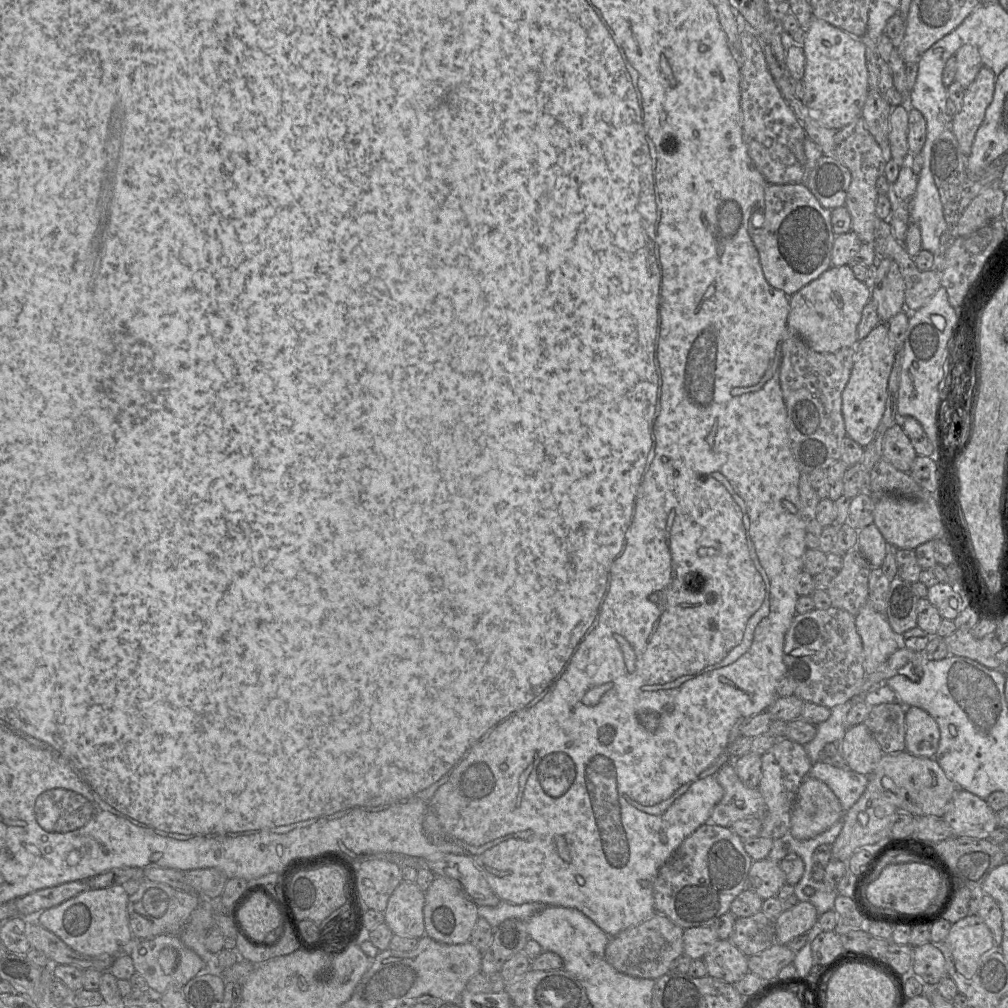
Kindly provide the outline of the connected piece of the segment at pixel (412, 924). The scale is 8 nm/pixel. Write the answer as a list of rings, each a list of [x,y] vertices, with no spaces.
[[[402,881],[391,894],[384,916],[394,935],[413,938],[426,935],[425,892],[416,882]]]

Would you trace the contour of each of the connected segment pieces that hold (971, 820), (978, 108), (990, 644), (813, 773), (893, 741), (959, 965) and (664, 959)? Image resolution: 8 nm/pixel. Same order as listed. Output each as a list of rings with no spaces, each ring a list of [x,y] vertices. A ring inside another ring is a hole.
[[[958,789],[955,792],[953,798],[948,803],[942,818],[951,827],[954,837],[987,839],[998,827],[997,813],[988,806],[986,800],[961,789]]]
[[[983,66],[966,88],[961,108],[949,125],[964,156],[970,154],[976,132],[993,100],[996,78],[990,68]]]
[[[956,630],[945,637],[944,641],[949,656],[965,657],[990,669],[997,669],[999,666],[996,655],[1004,648],[1004,645],[996,636],[978,639],[970,631]]]
[[[821,761],[812,765],[807,777],[824,782],[837,796],[844,813],[858,801],[869,780],[869,775],[837,768]]]
[[[898,701],[874,706],[864,724],[884,754],[905,751],[906,706]]]
[[[975,914],[952,924],[940,946],[944,956],[945,951],[951,953],[956,971],[966,980],[973,977],[981,957],[995,948],[991,931]]]
[[[655,913],[637,926],[610,937],[605,949],[607,962],[617,971],[637,978],[658,979],[670,971],[672,962],[683,955],[684,929]]]

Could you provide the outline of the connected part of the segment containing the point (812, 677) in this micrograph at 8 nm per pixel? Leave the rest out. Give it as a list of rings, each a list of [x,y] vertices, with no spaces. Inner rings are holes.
[[[835,607],[813,609],[803,614],[796,614],[785,635],[783,661],[786,667],[786,677],[791,678],[795,684],[793,695],[805,702],[832,709],[859,695],[859,689],[864,682],[865,669],[863,667],[863,644],[856,628],[855,616]]]

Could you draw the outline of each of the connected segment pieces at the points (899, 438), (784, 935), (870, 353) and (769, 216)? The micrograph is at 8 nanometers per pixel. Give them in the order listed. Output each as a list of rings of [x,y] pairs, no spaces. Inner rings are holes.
[[[901,425],[890,427],[883,438],[881,459],[902,472],[908,472],[916,457],[912,443]]]
[[[807,901],[782,911],[775,919],[775,943],[786,944],[795,937],[808,933],[817,923],[818,917],[816,908]]]
[[[887,323],[877,325],[854,347],[853,368],[842,392],[842,415],[846,435],[862,447],[874,438],[884,414],[888,381],[895,360],[895,344],[889,339]]]
[[[802,182],[767,185],[763,209],[753,210],[748,221],[748,230],[763,276],[771,286],[792,296],[832,267],[831,252],[836,236],[832,230],[831,211],[824,208]]]

